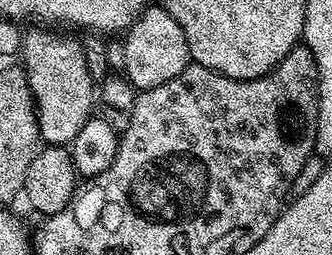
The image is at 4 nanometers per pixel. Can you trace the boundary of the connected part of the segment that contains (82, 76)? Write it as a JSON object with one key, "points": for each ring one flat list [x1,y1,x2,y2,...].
{"points":[[33,26,33,28,24,33,23,36,23,55,25,54,25,61,23,61,23,67,25,69,25,74,29,79,30,92,33,95,33,100,36,104,37,118,38,118,38,128,41,131,41,139,46,145,60,145,60,146,69,146,72,145,75,134,79,134,79,130,83,130,83,126,87,123,88,120,94,115,95,109,93,109,93,100,95,104,95,82,91,78,91,74,87,70,87,58,83,54,81,49,80,39,74,38,72,40,69,36,64,36,64,31,54,30,49,26]]}

